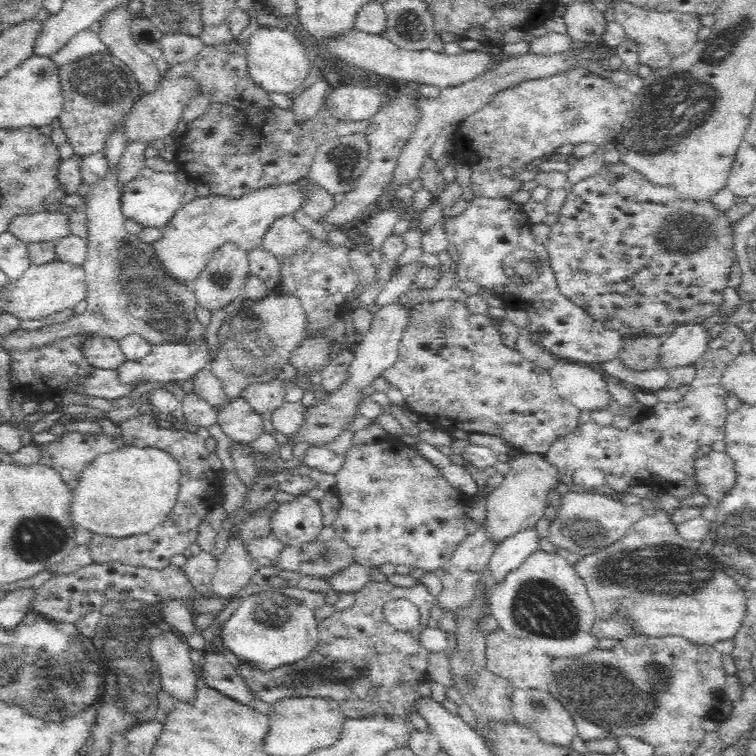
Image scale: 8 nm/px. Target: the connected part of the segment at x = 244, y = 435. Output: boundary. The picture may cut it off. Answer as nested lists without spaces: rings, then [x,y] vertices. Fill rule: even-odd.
[[[244,397],[229,399],[219,408],[216,422],[228,439],[252,443],[264,431],[261,413],[256,412]]]

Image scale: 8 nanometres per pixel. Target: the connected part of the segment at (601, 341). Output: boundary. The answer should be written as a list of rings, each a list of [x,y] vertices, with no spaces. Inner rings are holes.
[[[475,195],[470,202],[468,202],[468,206],[466,209],[458,216],[444,216],[440,220],[440,227],[444,229],[444,233],[446,233],[446,237],[448,237],[448,242],[450,245],[450,251],[454,255],[454,257],[459,258],[457,262],[457,269],[456,269],[456,278],[462,280],[470,280],[475,281],[478,286],[480,286],[481,290],[483,290],[484,286],[492,286],[493,290],[495,289],[495,294],[499,296],[500,299],[504,299],[506,305],[511,305],[515,308],[523,309],[528,314],[529,320],[529,327],[534,331],[538,332],[539,336],[539,345],[543,345],[546,349],[553,352],[555,358],[566,360],[569,362],[578,362],[581,364],[591,364],[597,365],[599,363],[608,362],[608,360],[614,360],[614,358],[618,358],[622,349],[624,348],[624,337],[610,329],[606,329],[606,326],[601,322],[594,321],[584,309],[580,306],[576,306],[574,303],[570,302],[570,300],[566,299],[566,297],[562,296],[560,293],[560,289],[558,289],[558,285],[556,285],[556,281],[554,278],[554,271],[552,270],[549,255],[545,250],[543,244],[538,244],[535,240],[534,236],[531,233],[531,226],[533,223],[528,218],[528,215],[523,211],[522,205],[514,203],[510,198],[494,198],[493,196],[482,196]],[[514,287],[522,288],[521,297],[516,297],[512,295],[509,290],[513,289]]]

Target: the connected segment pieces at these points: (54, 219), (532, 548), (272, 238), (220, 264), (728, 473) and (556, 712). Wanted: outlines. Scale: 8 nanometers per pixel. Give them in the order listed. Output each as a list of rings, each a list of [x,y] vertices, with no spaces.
[[[45,210],[14,216],[4,231],[27,243],[57,241],[69,234],[66,215]]]
[[[535,525],[502,538],[488,562],[494,580],[502,580],[506,572],[518,568],[531,554],[538,552],[540,541],[542,539]]]
[[[282,214],[274,218],[264,233],[261,247],[275,257],[294,255],[307,246],[309,233],[305,232],[293,215]]]
[[[225,242],[220,246],[192,284],[196,304],[213,311],[234,302],[244,290],[249,278],[248,254],[249,252],[236,242]]]
[[[713,448],[703,449],[695,460],[695,479],[697,480],[696,491],[706,493],[710,499],[720,500],[728,491],[733,488],[736,481],[734,459],[720,450],[713,450]]]
[[[514,688],[512,710],[513,716],[536,729],[544,742],[570,746],[577,735],[573,716],[549,690]]]

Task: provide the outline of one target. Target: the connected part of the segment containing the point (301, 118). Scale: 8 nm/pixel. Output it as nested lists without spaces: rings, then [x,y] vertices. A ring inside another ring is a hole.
[[[319,79],[307,89],[298,91],[297,96],[293,98],[294,105],[290,109],[295,119],[294,126],[301,129],[306,121],[317,116],[323,108],[325,93],[329,86],[328,81]]]

